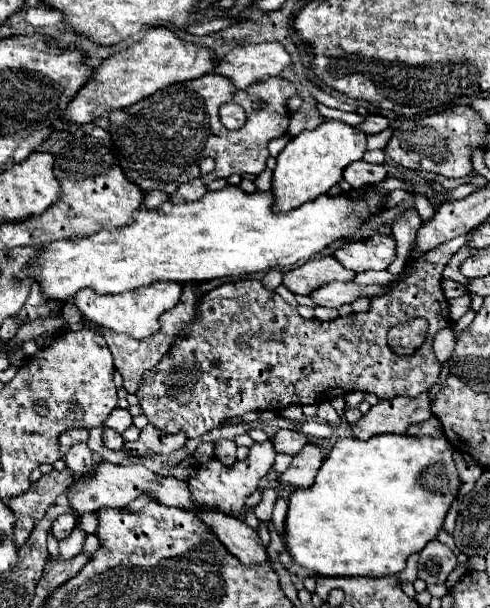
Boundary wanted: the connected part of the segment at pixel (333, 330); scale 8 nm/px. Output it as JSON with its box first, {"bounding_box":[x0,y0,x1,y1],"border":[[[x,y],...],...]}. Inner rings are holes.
{"bounding_box":[137,232,473,438],"border":[[[473,232],[447,240],[423,256],[413,258],[405,266],[405,276],[387,284],[385,294],[375,296],[367,312],[349,314],[329,322],[301,318],[293,306],[289,306],[277,292],[265,290],[259,280],[227,282],[209,290],[195,304],[195,320],[189,322],[187,336],[173,340],[169,354],[141,378],[137,398],[143,414],[157,430],[165,434],[185,432],[189,438],[199,438],[205,432],[221,426],[225,420],[243,416],[245,412],[283,410],[291,404],[319,404],[321,400],[327,402],[353,390],[373,392],[381,400],[393,396],[419,396],[437,382],[441,372],[441,364],[433,356],[431,342],[435,332],[447,326],[447,298],[441,288],[443,268],[451,256],[469,242],[471,234]],[[411,318],[425,318],[429,322],[427,338],[413,356],[397,356],[387,346],[387,332],[395,324],[407,322]],[[307,364],[313,364],[313,372],[311,376],[303,378],[301,368]]]}

